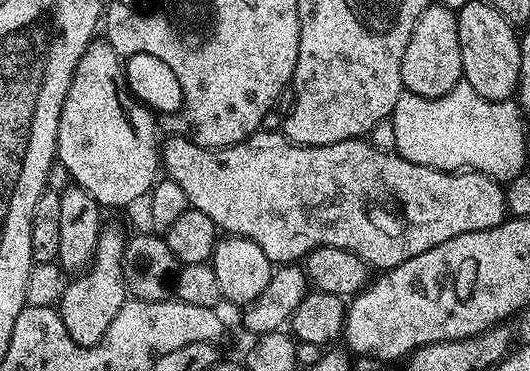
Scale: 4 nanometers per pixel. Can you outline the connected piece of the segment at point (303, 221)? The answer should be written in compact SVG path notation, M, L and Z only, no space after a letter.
M177 132L172 135L174 138L169 138L166 142L164 139L160 143L159 162L167 177L175 180L175 184L179 184L179 188L183 188L192 209L203 212L203 216L211 216L211 220L217 225L218 231L229 236L249 238L255 244L259 244L259 248L263 248L263 256L267 256L270 262L274 264L293 264L304 259L305 255L310 254L316 246L330 246L331 248L350 250L352 254L357 254L370 267L376 268L378 266L378 271L388 272L395 269L399 264L427 252L427 248L435 248L439 244L443 244L443 240L463 236L463 232L483 232L487 228L500 226L502 222L506 221L505 186L485 174L478 174L475 170L450 172L427 168L423 164L407 161L396 152L388 154L387 151L380 150L379 147L365 142L369 140L364 137L343 140L326 146L297 146L294 142L289 141L284 133L265 133L252 134L244 142L237 142L233 146L210 148L195 144L190 138L186 138L184 134Z

